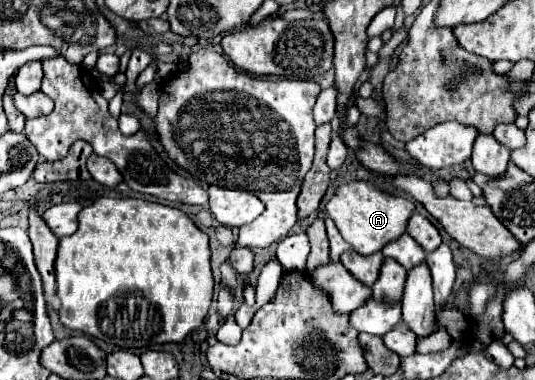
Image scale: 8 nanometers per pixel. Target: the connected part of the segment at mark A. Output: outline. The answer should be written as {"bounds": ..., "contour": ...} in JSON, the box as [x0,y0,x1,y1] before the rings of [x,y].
{"bounds":[325,181,415,255],"contour":[[[353,181],[341,185],[325,209],[327,217],[333,219],[339,233],[353,247],[353,251],[361,255],[371,255],[405,233],[407,221],[415,211],[415,203],[411,199],[399,199],[397,195],[385,193],[371,181]]]}

